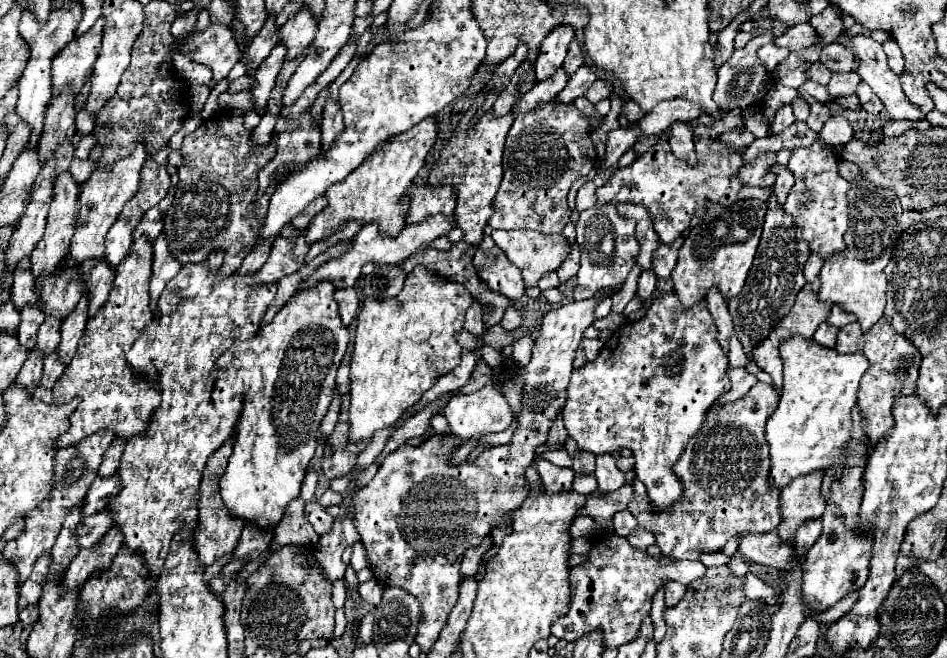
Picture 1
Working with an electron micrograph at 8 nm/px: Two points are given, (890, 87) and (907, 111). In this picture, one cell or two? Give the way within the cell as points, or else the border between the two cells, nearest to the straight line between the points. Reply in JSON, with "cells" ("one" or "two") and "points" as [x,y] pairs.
{"cells":"one","points":[[894,101]]}

